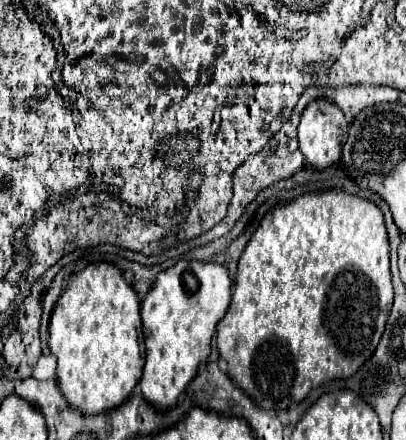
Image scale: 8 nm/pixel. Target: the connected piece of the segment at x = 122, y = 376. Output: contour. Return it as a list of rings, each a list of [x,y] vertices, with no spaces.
[[[96,263],[74,273],[54,305],[48,347],[58,359],[56,379],[70,407],[98,415],[124,403],[142,377],[144,337],[140,299],[116,265]]]

